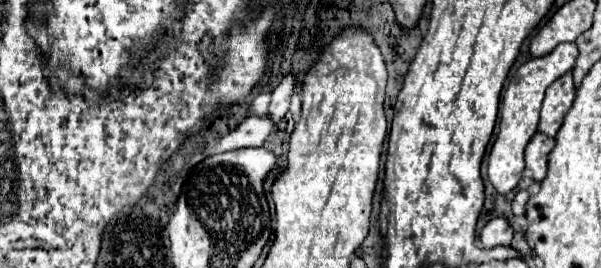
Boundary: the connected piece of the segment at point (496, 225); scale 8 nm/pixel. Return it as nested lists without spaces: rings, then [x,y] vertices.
[[[493,218],[487,222],[487,226],[481,230],[479,242],[483,248],[495,248],[495,246],[509,246],[513,238],[513,230],[505,218]]]

